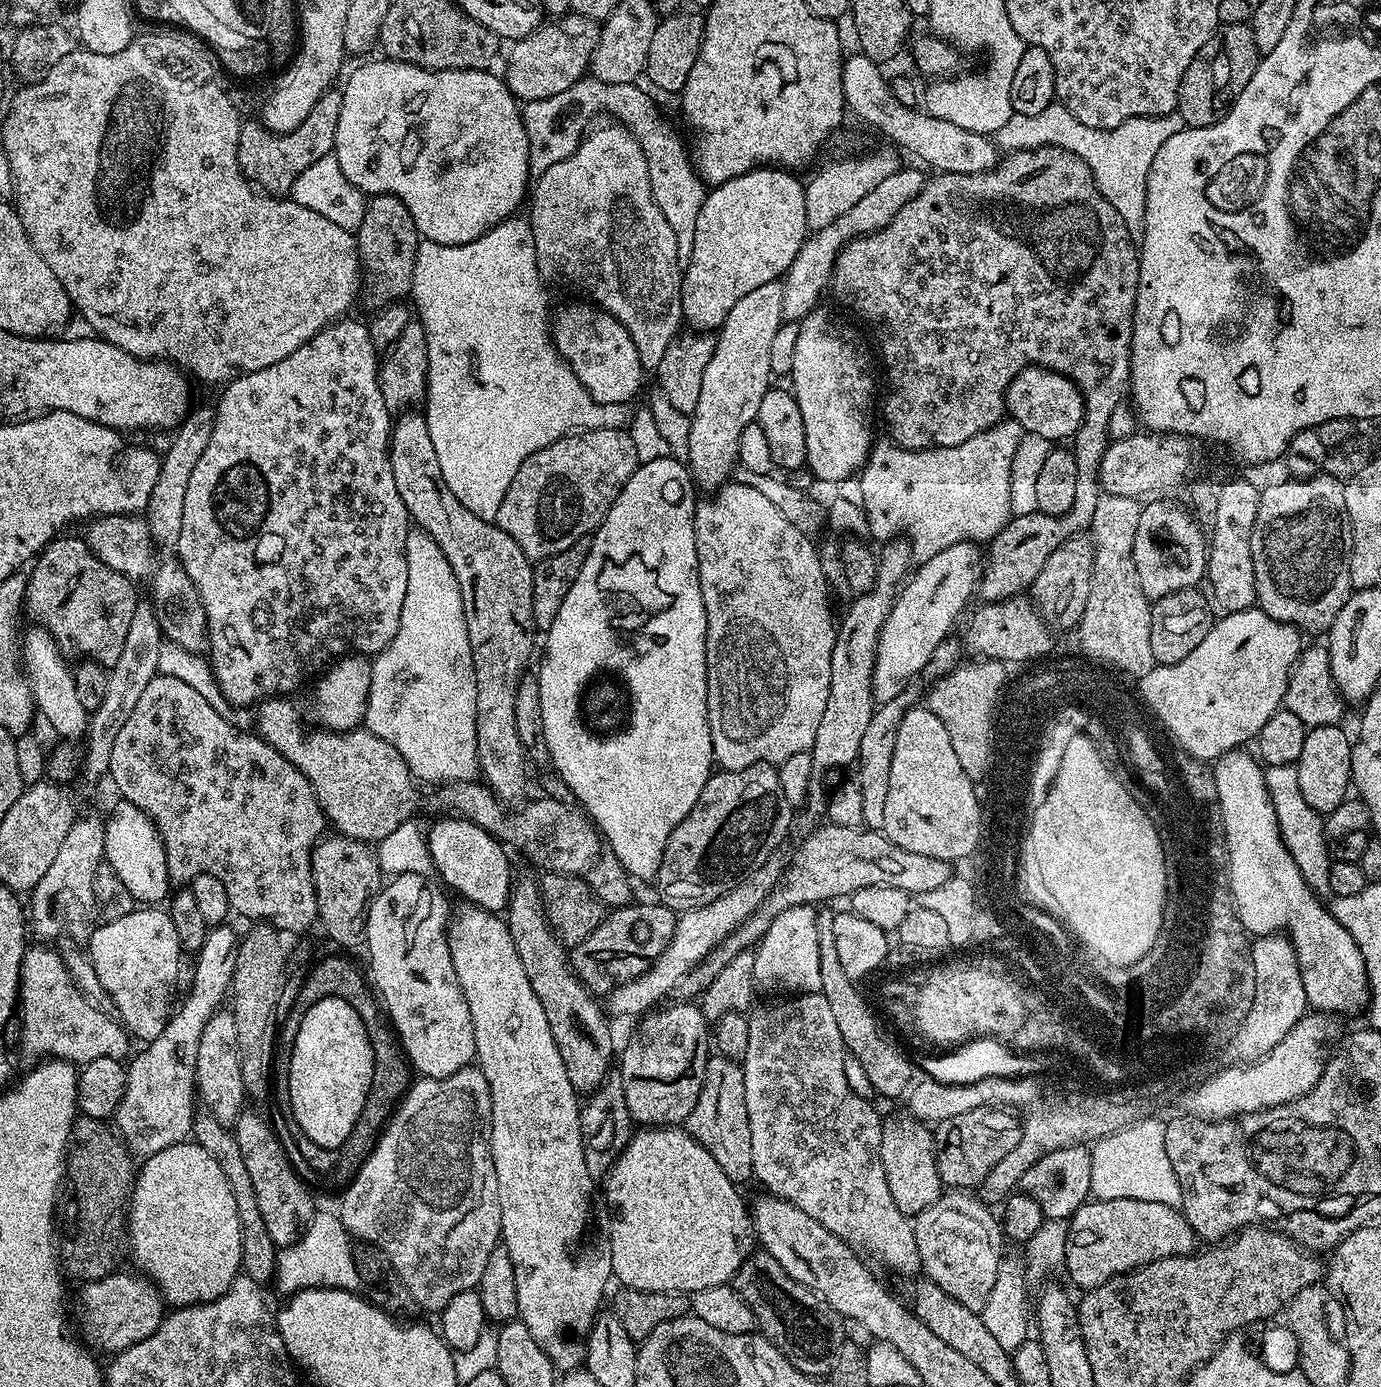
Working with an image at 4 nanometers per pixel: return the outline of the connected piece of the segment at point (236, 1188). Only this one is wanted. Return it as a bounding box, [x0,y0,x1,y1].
[191,1114,276,1282]

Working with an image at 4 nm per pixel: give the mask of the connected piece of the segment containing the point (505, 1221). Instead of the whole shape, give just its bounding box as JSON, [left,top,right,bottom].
[446,906,613,1370]

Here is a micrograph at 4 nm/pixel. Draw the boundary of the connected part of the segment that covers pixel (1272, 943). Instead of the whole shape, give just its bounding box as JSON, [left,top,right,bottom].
[1230,934,1309,1062]

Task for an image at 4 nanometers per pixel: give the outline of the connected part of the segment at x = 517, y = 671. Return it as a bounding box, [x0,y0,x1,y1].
[388,411,538,805]

